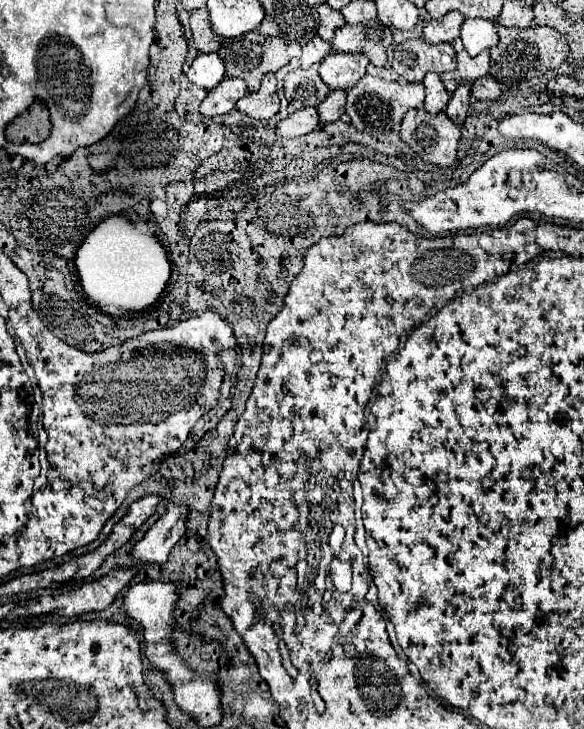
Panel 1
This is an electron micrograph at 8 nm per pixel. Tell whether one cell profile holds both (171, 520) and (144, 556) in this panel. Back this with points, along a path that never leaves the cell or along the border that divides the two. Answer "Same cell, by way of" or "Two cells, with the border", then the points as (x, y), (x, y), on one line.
Same cell, by way of (157, 539)

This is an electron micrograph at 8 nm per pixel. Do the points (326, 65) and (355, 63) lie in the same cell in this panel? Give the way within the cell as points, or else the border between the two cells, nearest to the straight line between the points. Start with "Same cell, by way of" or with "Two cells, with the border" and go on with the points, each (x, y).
Same cell, by way of (341, 62)

